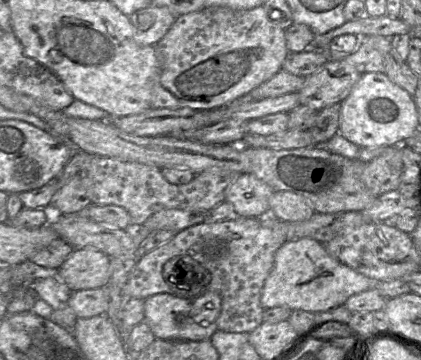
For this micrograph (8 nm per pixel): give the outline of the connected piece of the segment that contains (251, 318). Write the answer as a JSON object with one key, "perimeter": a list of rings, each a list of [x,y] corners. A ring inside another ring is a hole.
{"perimeter":[[[232,217],[220,222],[202,222],[176,233],[158,248],[139,256],[122,291],[125,298],[142,300],[163,293],[189,298],[187,293],[203,289],[214,291],[221,297],[217,329],[250,333],[263,323],[262,288],[273,268],[277,250],[286,241],[281,231],[273,231],[268,225],[267,217]]]}

